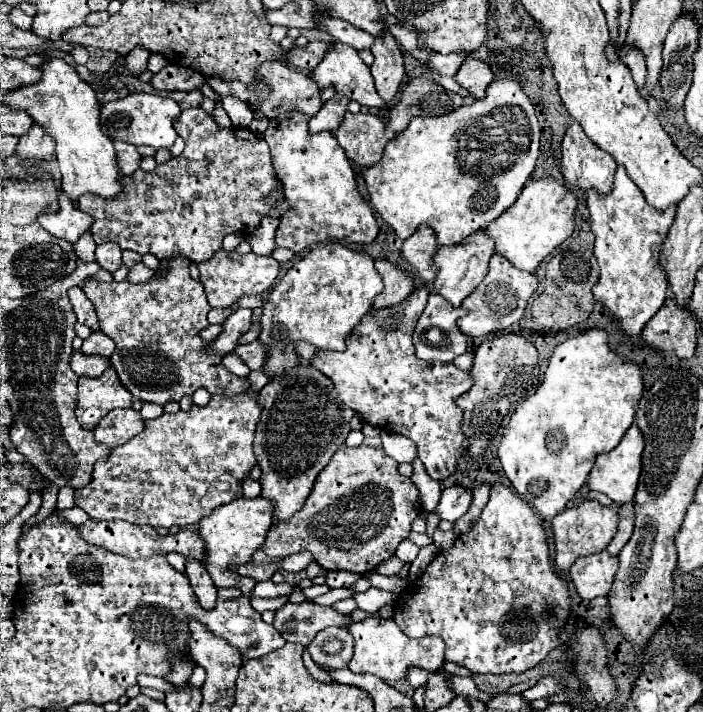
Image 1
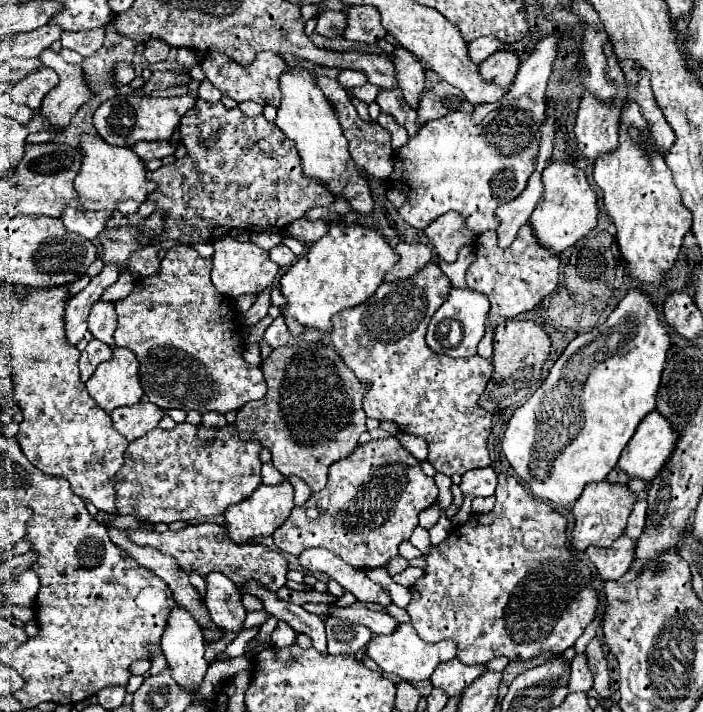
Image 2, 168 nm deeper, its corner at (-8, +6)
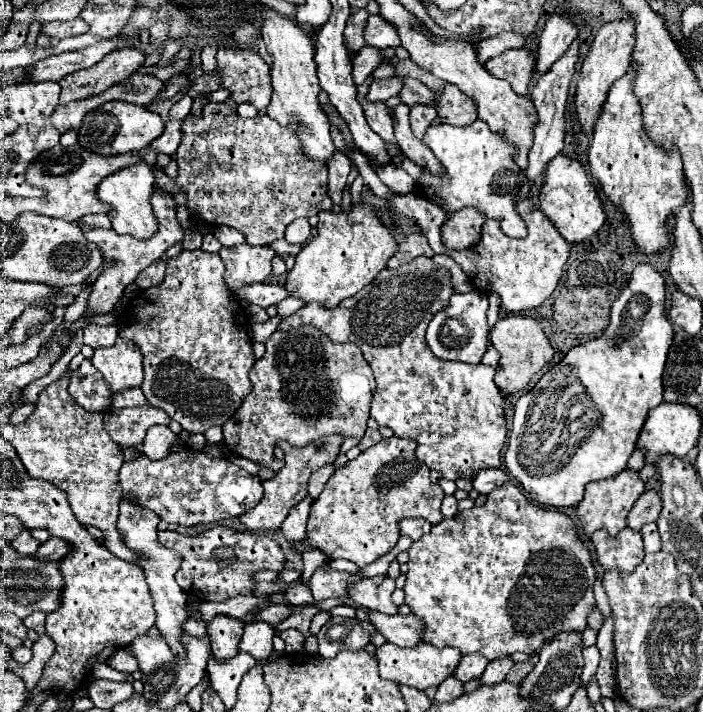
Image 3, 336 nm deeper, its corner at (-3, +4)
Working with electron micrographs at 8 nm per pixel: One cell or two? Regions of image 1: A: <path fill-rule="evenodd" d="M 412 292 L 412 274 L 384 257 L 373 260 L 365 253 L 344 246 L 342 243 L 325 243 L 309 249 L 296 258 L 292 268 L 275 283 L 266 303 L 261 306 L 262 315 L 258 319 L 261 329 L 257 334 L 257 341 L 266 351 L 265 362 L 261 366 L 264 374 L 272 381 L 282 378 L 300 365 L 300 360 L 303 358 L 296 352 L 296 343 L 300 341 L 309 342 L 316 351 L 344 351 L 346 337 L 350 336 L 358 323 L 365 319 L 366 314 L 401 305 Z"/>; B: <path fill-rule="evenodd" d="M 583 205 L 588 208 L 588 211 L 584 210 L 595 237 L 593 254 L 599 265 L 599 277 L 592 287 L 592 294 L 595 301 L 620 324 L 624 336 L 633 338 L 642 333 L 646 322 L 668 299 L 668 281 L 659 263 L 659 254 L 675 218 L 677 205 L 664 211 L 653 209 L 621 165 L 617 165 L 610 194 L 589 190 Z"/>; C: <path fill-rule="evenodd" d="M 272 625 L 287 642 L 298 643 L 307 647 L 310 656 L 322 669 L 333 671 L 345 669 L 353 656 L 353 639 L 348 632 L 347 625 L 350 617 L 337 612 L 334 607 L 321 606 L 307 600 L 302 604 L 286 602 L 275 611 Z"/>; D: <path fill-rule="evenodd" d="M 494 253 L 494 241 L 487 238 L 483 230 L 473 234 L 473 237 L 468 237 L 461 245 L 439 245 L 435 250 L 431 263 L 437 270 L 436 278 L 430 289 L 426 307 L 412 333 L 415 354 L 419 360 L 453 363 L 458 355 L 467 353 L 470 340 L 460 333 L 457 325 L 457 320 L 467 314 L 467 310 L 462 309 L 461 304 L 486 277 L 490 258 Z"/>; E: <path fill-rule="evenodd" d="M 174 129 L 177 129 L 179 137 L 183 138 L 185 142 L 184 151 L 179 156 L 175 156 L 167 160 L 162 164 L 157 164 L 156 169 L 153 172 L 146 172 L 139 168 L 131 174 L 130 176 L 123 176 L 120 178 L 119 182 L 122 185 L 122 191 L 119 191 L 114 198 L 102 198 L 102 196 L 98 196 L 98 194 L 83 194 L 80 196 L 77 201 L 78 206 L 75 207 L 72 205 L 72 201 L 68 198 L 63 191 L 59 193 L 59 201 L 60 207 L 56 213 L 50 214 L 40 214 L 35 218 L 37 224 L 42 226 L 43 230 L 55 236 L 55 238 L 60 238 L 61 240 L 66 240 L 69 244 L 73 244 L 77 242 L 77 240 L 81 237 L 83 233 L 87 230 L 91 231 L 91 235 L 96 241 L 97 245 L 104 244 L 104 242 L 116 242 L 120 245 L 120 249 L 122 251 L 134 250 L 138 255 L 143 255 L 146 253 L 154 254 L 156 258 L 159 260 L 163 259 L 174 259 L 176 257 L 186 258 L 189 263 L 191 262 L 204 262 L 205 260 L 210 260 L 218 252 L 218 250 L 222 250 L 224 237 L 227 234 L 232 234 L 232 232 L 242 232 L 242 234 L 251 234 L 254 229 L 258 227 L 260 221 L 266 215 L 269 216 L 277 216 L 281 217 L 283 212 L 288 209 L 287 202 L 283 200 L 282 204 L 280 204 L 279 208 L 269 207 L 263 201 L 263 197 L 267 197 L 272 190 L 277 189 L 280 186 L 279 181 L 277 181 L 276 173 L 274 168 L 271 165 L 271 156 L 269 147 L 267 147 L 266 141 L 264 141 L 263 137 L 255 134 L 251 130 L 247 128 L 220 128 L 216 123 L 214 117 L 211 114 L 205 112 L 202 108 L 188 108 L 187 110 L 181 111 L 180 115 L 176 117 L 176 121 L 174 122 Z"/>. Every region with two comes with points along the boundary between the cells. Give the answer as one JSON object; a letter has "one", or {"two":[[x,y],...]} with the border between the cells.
{"A":{"two":[[374,260],[374,268],[381,277],[382,288],[371,304],[370,309],[372,311]]},"B":"one","C":{"two":[[346,627],[338,625],[324,627],[307,644],[307,647]]},"D":{"two":[[430,289],[439,293],[452,305],[460,307]]},"E":{"two":[[76,207],[91,217],[90,229]]}}

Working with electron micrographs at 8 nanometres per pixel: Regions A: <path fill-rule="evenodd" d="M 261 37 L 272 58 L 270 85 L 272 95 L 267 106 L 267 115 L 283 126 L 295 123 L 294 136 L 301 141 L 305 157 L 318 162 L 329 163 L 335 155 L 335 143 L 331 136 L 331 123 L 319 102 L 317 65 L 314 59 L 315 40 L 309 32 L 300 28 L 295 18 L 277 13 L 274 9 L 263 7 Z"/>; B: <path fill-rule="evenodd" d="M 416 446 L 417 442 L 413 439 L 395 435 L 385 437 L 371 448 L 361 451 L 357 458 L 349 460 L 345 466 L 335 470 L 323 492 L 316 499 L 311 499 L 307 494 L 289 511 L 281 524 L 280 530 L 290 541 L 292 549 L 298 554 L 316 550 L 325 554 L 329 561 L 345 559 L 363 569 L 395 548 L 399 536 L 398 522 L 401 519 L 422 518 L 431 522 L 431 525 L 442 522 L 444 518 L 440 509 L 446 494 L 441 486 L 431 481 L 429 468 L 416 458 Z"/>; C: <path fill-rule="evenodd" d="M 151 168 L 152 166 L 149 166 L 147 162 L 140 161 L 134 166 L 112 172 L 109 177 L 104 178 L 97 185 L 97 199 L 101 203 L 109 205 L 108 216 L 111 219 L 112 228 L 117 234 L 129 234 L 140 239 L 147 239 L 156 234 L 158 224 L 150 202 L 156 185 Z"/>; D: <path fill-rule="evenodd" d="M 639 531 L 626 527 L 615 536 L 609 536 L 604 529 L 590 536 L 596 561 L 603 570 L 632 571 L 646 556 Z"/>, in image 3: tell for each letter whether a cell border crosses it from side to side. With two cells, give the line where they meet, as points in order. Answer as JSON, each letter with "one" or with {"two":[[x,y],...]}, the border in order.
{"A":"one","B":{"two":[[314,499],[306,519],[304,537],[290,541]]},"C":"one","D":"one"}

